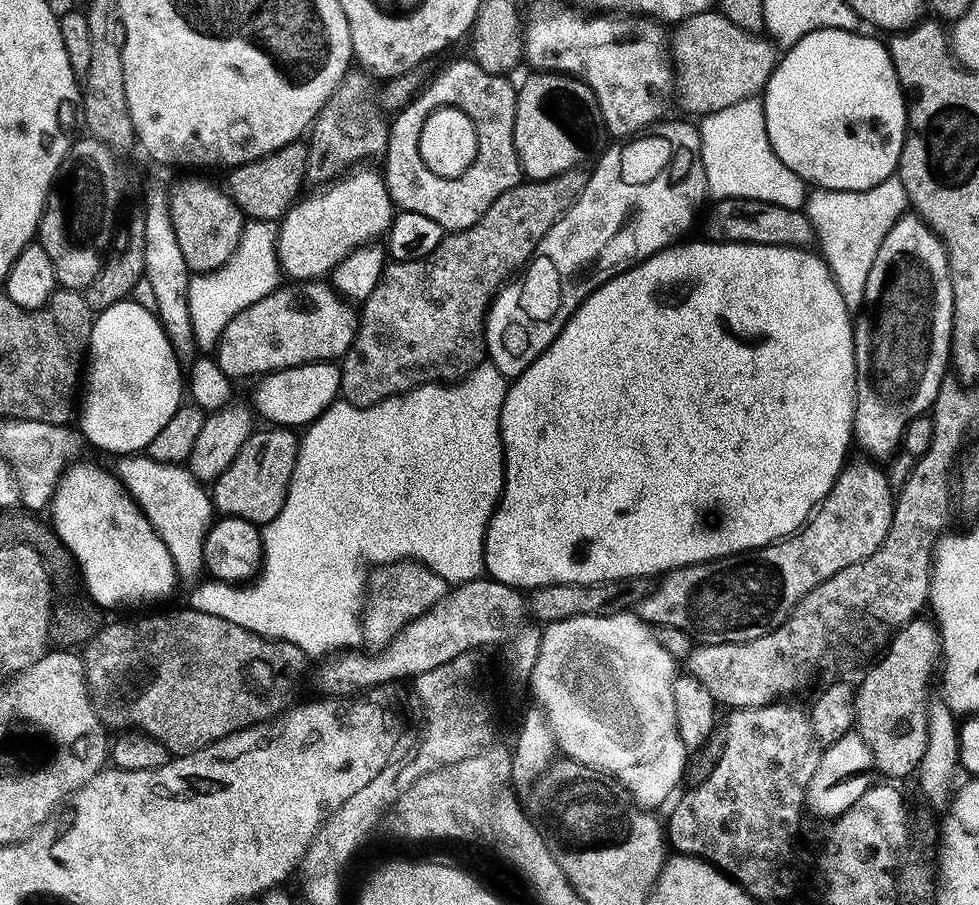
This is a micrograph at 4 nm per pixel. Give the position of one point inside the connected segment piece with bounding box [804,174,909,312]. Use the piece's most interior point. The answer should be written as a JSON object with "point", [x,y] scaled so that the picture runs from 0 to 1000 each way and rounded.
{"point":[868,249]}

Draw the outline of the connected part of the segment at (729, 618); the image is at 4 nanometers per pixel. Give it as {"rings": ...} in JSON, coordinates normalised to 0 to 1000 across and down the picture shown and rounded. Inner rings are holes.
{"rings":[[[887,506],[879,509],[876,513],[867,512],[859,518],[846,548],[825,571],[817,587],[802,592],[792,601],[783,601],[781,606],[769,606],[767,610],[686,629],[673,642],[675,645],[671,650],[669,646],[662,659],[654,663],[653,682],[665,692],[692,693],[693,696],[700,697],[707,704],[708,708],[716,712],[766,709],[799,692],[799,687],[803,687],[803,683],[813,673],[819,660],[827,656],[827,652],[831,652],[840,643],[844,643],[844,639],[852,639],[856,630],[864,630],[864,625],[872,625],[872,621],[880,621],[889,617],[889,612],[893,612],[893,608],[901,603],[909,586],[913,560],[913,535],[911,539],[906,524],[899,518],[902,516],[898,512]]]}

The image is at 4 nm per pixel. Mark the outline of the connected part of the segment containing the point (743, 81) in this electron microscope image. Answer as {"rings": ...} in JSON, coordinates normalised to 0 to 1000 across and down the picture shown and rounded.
{"rings":[[[733,11],[704,18],[694,23],[689,31],[688,42],[693,45],[695,62],[693,88],[698,92],[695,115],[711,130],[763,110],[783,96],[793,72],[793,59],[785,43],[750,28]]]}

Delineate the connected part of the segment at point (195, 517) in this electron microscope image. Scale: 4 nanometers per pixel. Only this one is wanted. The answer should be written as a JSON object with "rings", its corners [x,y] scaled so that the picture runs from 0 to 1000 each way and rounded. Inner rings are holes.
{"rings":[[[129,502],[120,508],[122,510],[116,519],[123,534],[170,600],[181,638],[185,642],[198,642],[209,629],[209,591],[219,573],[219,558],[213,543],[205,531],[198,529],[189,514],[161,510],[149,502]]]}

